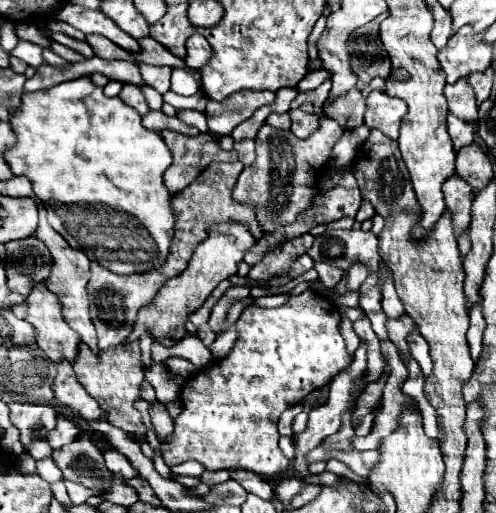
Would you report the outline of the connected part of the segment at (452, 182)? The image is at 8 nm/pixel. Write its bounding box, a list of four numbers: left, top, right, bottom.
[443,174,473,234]

